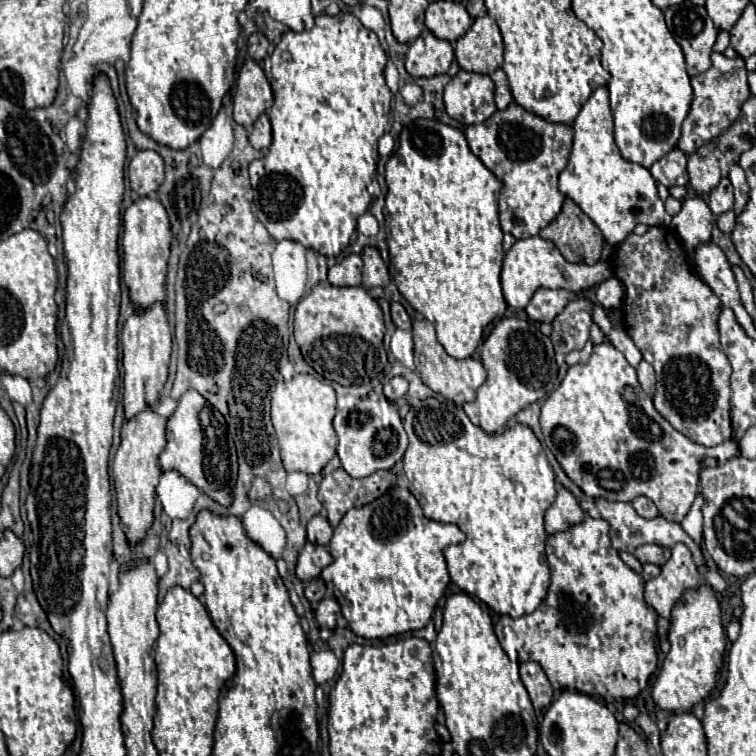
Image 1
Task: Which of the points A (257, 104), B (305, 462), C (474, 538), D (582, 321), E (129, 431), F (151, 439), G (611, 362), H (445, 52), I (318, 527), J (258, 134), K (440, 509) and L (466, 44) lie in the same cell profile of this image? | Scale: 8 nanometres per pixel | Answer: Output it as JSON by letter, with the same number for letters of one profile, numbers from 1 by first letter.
{"A":1,"B":2,"C":3,"D":4,"E":5,"F":5,"G":6,"H":7,"I":8,"J":9,"K":3,"L":10}

